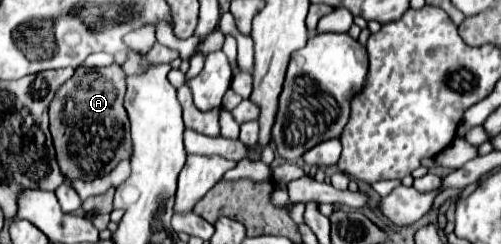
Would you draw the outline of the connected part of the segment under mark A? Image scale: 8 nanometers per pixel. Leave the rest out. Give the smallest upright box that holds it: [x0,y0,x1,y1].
[49,64,131,180]

